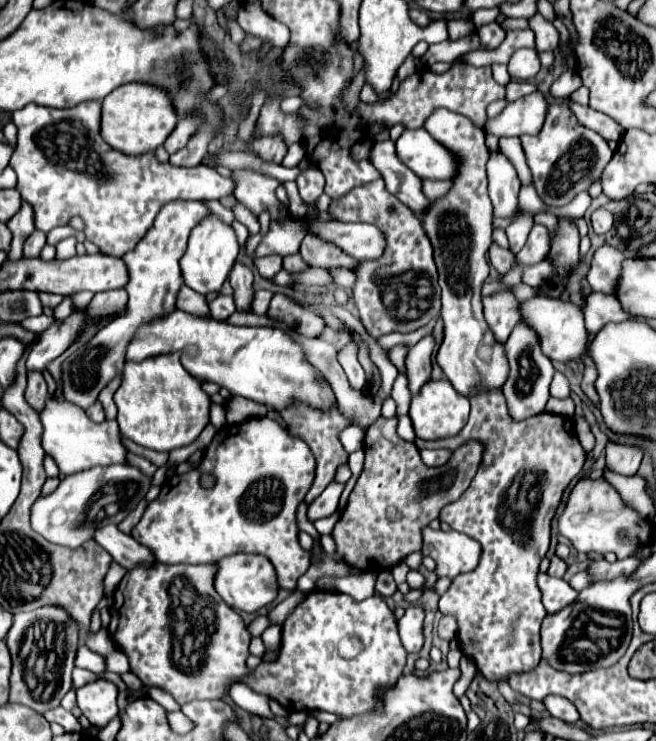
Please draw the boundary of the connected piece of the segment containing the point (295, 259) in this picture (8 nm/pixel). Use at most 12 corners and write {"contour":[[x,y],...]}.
{"contour":[[300,254],[284,258],[284,270],[298,272],[306,268]]}

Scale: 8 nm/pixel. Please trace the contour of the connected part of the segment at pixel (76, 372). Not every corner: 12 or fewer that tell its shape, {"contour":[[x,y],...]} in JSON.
{"contour":[[202,202],[164,204],[122,256],[128,304],[62,364],[62,392],[88,408],[138,328],[176,310],[180,258]]}

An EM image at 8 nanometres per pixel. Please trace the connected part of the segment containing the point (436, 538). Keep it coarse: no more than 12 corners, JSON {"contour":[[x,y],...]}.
{"contour":[[426,528],[424,556],[434,558],[438,578],[474,570],[478,540],[462,532]]}

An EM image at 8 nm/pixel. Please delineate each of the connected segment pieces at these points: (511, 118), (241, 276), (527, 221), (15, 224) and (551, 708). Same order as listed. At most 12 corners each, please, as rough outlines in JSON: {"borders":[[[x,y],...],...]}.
{"borders":[[[536,90],[486,122],[494,136],[538,134],[548,112]],[[236,260],[228,280],[234,288],[236,308],[250,312],[252,270]],[[522,212],[506,228],[510,252],[518,252],[532,228],[532,214]],[[30,204],[6,222],[12,232],[6,260],[20,260],[24,242],[34,232]],[[546,696],[550,716],[568,724],[580,718],[574,704],[562,696]]]}

